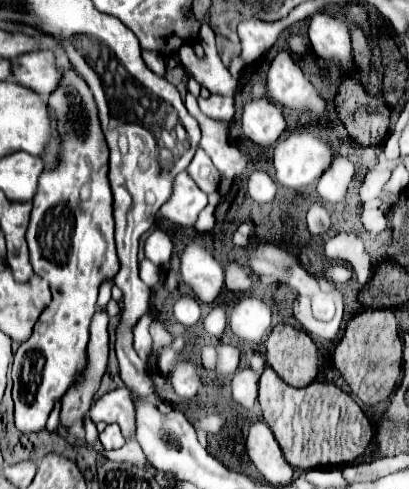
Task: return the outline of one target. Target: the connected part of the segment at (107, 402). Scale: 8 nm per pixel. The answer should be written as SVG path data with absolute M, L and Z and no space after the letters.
M120 389L120 391L110 391L104 397L100 397L92 411L90 417L94 423L104 421L104 423L118 423L124 437L132 439L134 437L134 423L136 423L136 405L132 401L130 389Z

